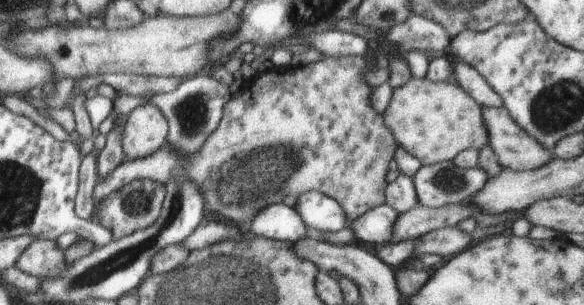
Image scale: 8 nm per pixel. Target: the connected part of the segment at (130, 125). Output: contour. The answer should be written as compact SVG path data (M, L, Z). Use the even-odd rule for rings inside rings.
M148 102L136 107L123 121L122 152L124 161L142 160L160 150L168 134L166 116Z

